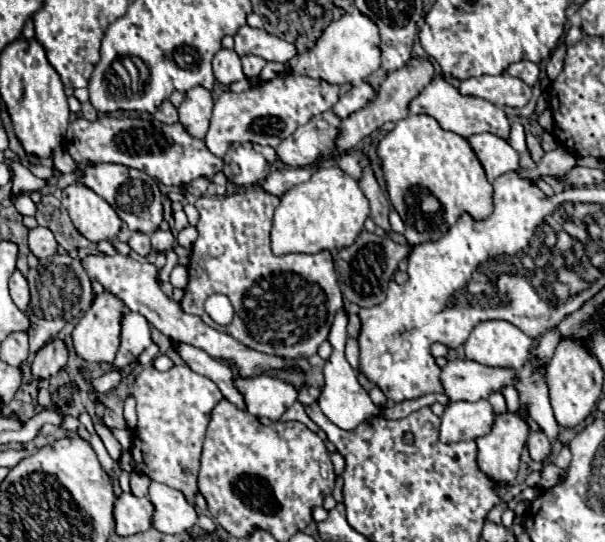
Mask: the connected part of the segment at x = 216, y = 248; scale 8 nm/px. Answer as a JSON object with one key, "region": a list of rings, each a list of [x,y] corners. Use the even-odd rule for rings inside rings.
{"region":[[[261,186],[233,196],[201,196],[195,202],[199,210],[199,236],[191,250],[189,284],[181,308],[189,314],[199,314],[211,328],[231,334],[253,350],[287,360],[311,358],[317,354],[319,344],[327,340],[335,312],[343,308],[341,290],[331,252],[271,254],[271,208],[277,206],[279,198],[265,194]],[[211,294],[229,296],[235,310],[229,326],[219,326],[205,314],[203,302]]]}

